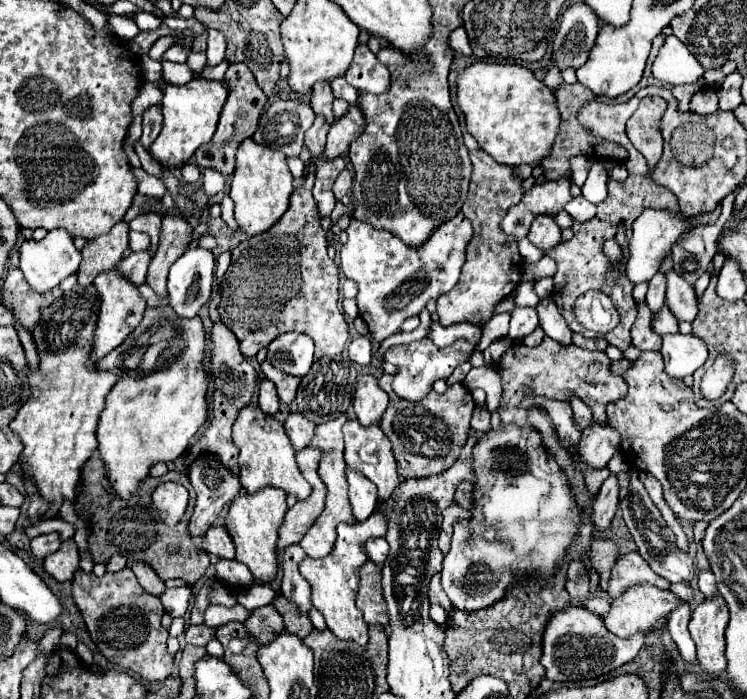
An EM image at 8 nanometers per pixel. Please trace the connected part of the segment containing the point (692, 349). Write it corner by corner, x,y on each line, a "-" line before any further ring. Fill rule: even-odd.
668,334
662,338
662,360
670,378
692,376
708,358
704,340
692,334

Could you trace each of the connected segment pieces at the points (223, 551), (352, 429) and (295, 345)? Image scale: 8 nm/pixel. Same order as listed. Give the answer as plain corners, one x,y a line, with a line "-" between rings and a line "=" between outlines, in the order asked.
212,526
204,540
202,540
202,550
206,550
208,554
214,554
218,558
234,558
234,542
232,538
226,534
224,526
=
350,418
344,424
342,432
344,432
344,460
346,460
346,464
350,468
362,472
368,480
372,480
378,488
378,498
386,500
394,492
394,488
400,484
400,476
396,472
396,460
392,454
390,440
384,436
384,432
380,430
378,424
374,424
370,428
362,428
356,418
=
288,332
278,336
268,346
268,362
272,362
278,370
284,370
292,376
306,376
312,368
314,344
310,336

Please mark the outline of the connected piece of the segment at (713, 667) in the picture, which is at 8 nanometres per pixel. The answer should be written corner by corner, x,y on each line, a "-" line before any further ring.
722,596
704,598
690,616
690,636
696,644
696,656
702,670
718,676
726,668
724,658
724,630
728,624
728,608

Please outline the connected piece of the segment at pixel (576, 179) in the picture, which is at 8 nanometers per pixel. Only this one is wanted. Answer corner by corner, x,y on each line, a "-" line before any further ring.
583,155
573,157
570,160
572,181
580,188
584,185
588,177
590,166
593,164
593,160
593,158
591,159
590,157

